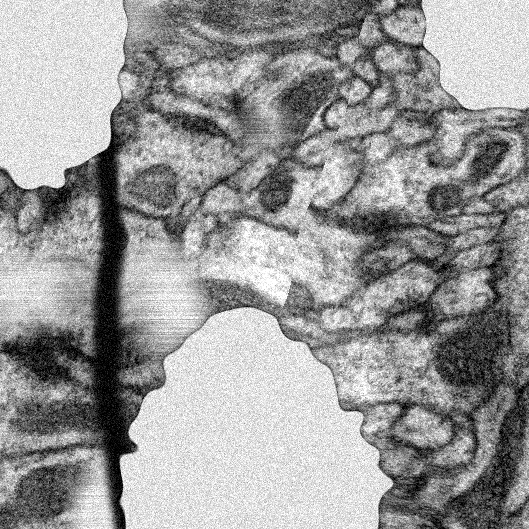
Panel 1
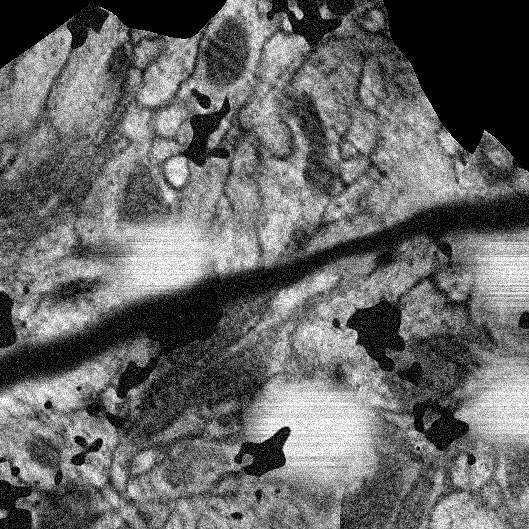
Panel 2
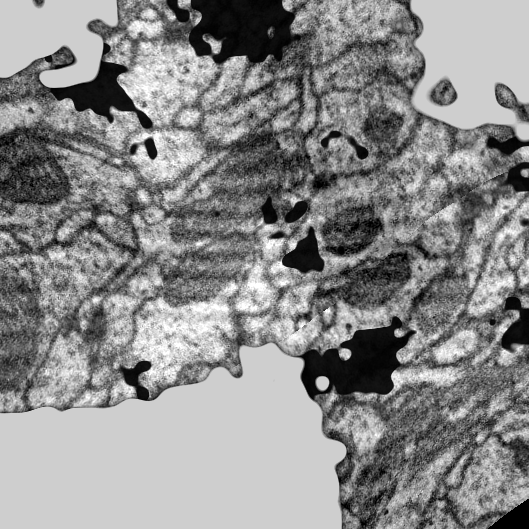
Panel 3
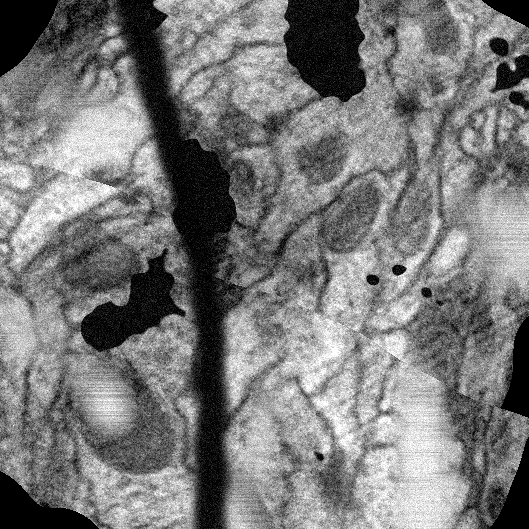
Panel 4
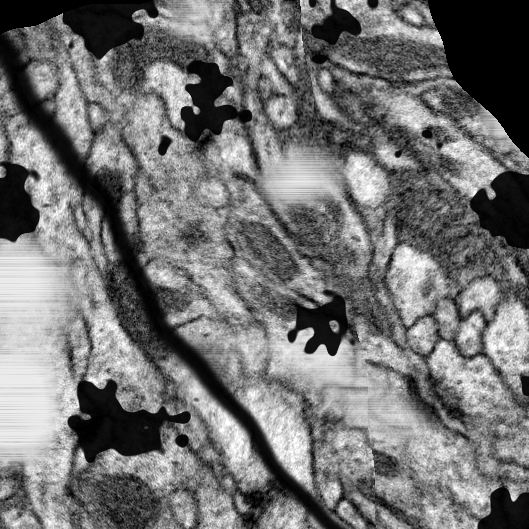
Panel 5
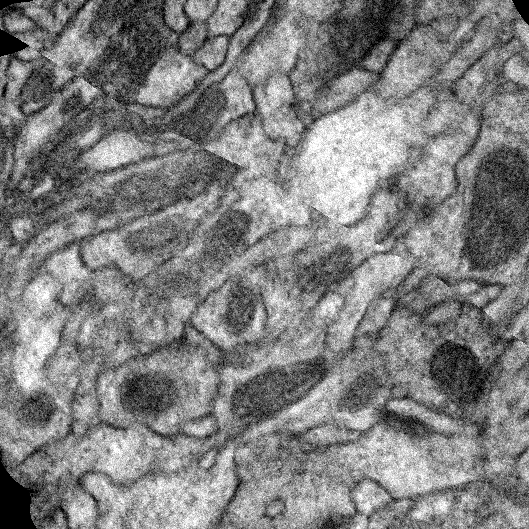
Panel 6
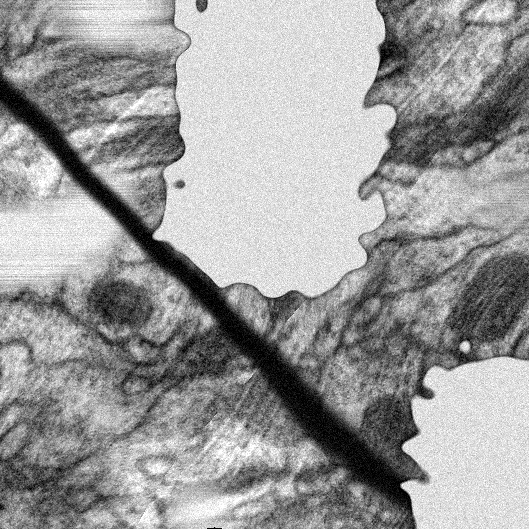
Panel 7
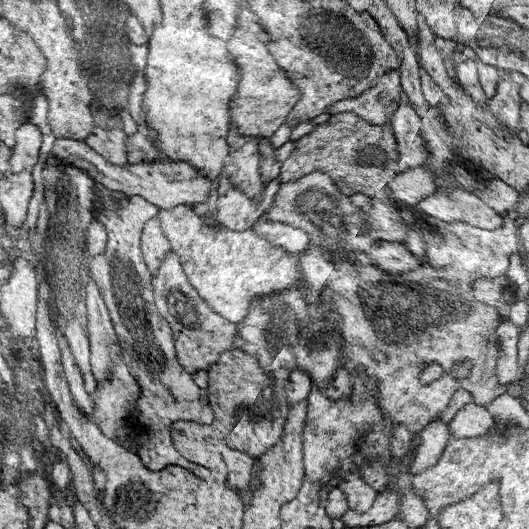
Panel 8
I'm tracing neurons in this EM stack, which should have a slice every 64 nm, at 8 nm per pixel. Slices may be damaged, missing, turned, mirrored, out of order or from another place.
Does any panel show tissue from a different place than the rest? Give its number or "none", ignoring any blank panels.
none

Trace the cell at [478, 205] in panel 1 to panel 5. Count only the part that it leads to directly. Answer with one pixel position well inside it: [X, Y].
[344, 510]

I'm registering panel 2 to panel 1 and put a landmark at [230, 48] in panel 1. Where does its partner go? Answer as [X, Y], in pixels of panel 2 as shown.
[40, 221]

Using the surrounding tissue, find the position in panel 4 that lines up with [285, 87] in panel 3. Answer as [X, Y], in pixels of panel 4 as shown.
[177, 64]

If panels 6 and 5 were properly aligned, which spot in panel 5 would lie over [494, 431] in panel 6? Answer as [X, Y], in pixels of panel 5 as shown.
[68, 504]

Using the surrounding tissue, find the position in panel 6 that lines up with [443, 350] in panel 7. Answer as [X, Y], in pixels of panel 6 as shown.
[462, 277]

